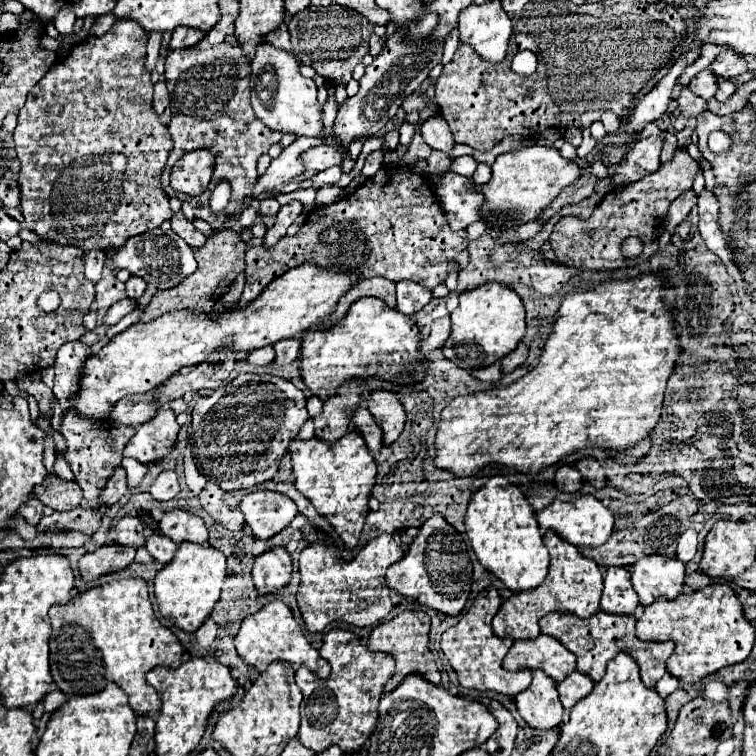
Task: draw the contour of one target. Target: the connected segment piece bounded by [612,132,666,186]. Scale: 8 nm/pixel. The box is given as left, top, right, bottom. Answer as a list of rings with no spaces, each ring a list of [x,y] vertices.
[[[664,132],[660,136],[650,136],[650,138],[642,138],[638,140],[632,150],[626,154],[626,160],[622,162],[622,166],[618,168],[618,172],[612,176],[612,184],[614,186],[622,186],[622,184],[630,184],[636,182],[640,178],[644,178],[646,174],[656,170],[656,162],[660,158],[660,150],[664,146]]]

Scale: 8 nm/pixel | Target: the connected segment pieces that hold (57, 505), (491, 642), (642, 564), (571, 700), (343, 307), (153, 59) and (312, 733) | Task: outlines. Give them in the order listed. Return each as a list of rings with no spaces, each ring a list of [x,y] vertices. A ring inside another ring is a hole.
[[[50,472],[46,476],[46,482],[38,484],[34,488],[34,496],[54,510],[70,510],[76,508],[82,502],[82,490],[74,480],[64,480]]]
[[[486,588],[482,590],[476,598],[474,604],[468,608],[468,612],[464,612],[458,620],[456,626],[448,628],[442,634],[440,640],[440,648],[446,654],[448,662],[452,664],[454,672],[458,674],[458,682],[464,688],[476,688],[476,690],[494,690],[494,692],[502,692],[506,696],[516,696],[522,690],[526,690],[532,682],[532,672],[522,668],[520,672],[508,672],[502,668],[502,660],[506,656],[506,652],[510,650],[512,642],[510,638],[498,638],[492,632],[492,618],[498,612],[502,600],[498,596],[496,588]]]
[[[662,554],[644,556],[632,566],[632,586],[642,606],[660,596],[674,600],[684,586],[684,562]]]
[[[574,672],[570,676],[566,676],[560,684],[558,684],[558,692],[560,692],[560,700],[562,700],[562,706],[566,710],[570,710],[576,702],[580,702],[582,698],[588,696],[588,692],[592,690],[594,682],[588,674],[582,674],[582,672]]]
[[[368,278],[368,280],[360,280],[356,286],[352,286],[338,302],[338,306],[334,308],[334,314],[330,314],[330,318],[324,324],[334,324],[342,318],[342,314],[346,314],[346,310],[350,308],[352,302],[356,302],[362,296],[374,296],[384,300],[390,308],[396,308],[396,298],[394,298],[394,282],[386,280],[386,278]]]
[[[152,32],[148,38],[148,52],[146,52],[146,60],[144,60],[144,68],[148,72],[154,72],[154,66],[160,58],[160,42],[162,42],[162,34]]]
[[[332,628],[324,636],[320,654],[332,666],[326,680],[318,678],[308,666],[298,666],[296,670],[296,684],[304,696],[298,740],[314,752],[322,752],[332,744],[340,746],[344,752],[356,752],[376,726],[378,702],[386,680],[394,674],[394,658],[372,652],[354,632],[342,628]]]

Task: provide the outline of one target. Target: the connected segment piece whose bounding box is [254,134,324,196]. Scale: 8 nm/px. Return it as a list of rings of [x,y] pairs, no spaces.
[[[320,134],[318,138],[308,138],[308,136],[302,136],[302,138],[296,138],[290,146],[286,146],[282,150],[282,154],[278,158],[274,158],[268,166],[268,170],[258,176],[256,184],[254,184],[254,196],[266,192],[266,190],[274,190],[274,188],[282,188],[286,182],[294,180],[296,176],[300,176],[304,172],[304,166],[302,162],[298,160],[300,154],[304,150],[308,150],[310,146],[318,146],[324,142],[324,134]]]

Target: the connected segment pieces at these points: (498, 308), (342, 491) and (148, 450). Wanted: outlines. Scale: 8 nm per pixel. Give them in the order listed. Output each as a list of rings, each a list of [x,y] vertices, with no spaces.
[[[488,282],[480,288],[460,294],[460,304],[452,310],[452,332],[442,348],[444,356],[454,360],[456,366],[466,370],[478,370],[510,354],[526,334],[524,304],[518,294],[502,284]]]
[[[350,430],[332,444],[316,436],[310,440],[294,438],[288,452],[292,456],[292,472],[296,476],[294,486],[316,506],[322,516],[328,518],[346,548],[354,548],[368,514],[372,486],[376,484],[376,462],[370,450],[366,450],[366,442],[358,438],[356,430]]]
[[[160,408],[150,422],[138,426],[136,434],[130,438],[130,442],[124,448],[124,456],[136,458],[138,462],[144,464],[158,462],[174,446],[178,430],[180,426],[176,424],[174,412]]]

